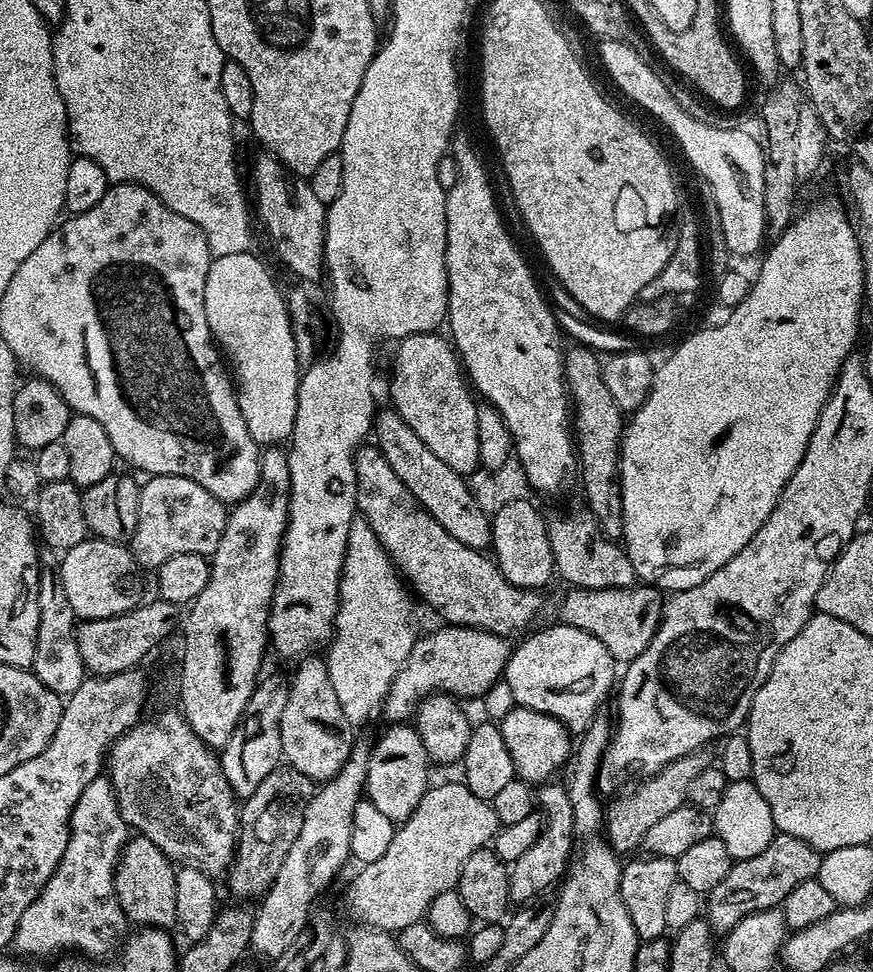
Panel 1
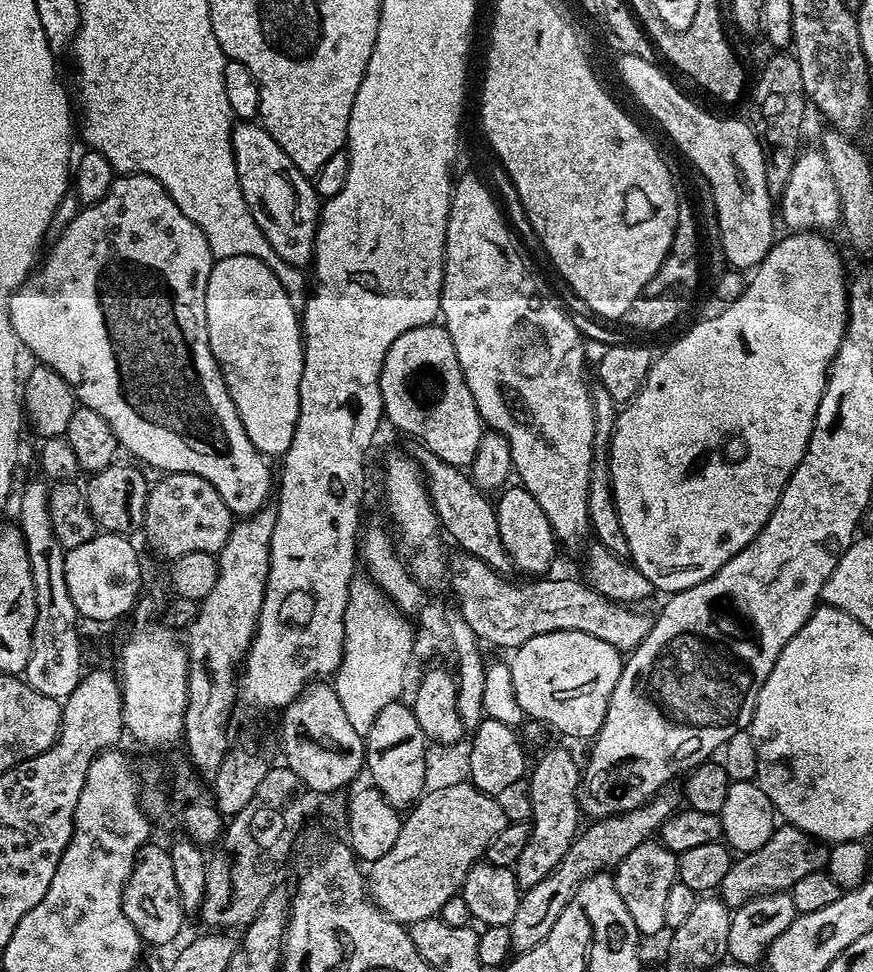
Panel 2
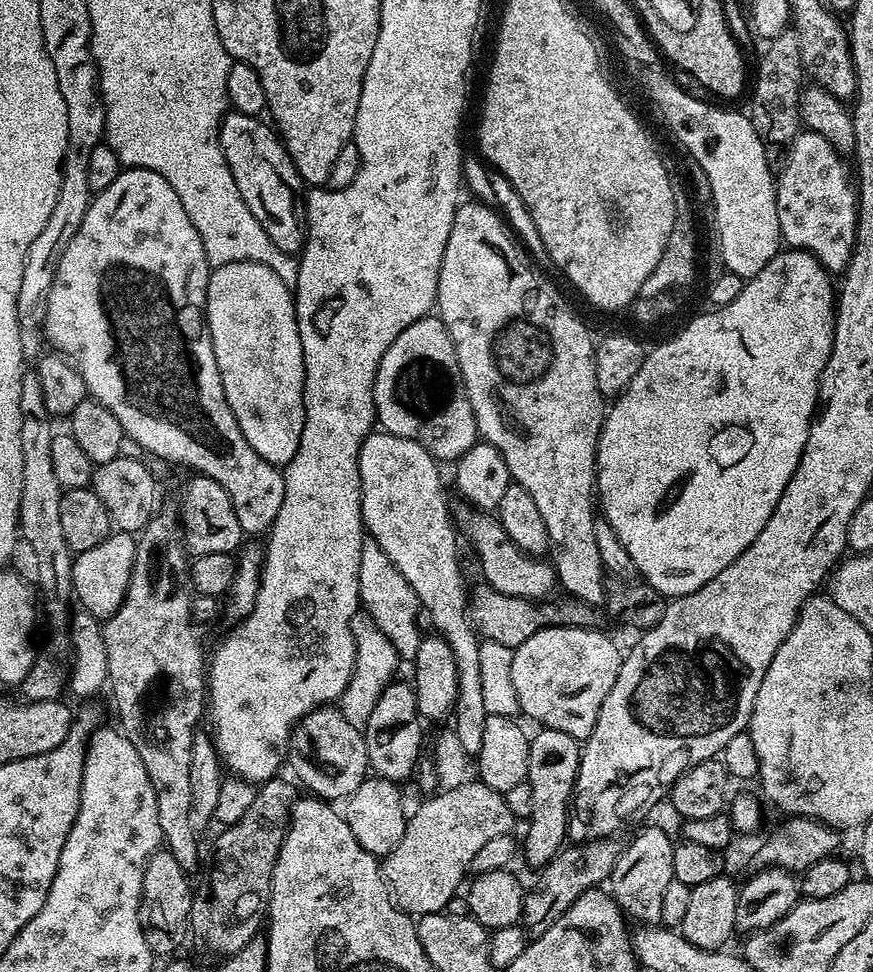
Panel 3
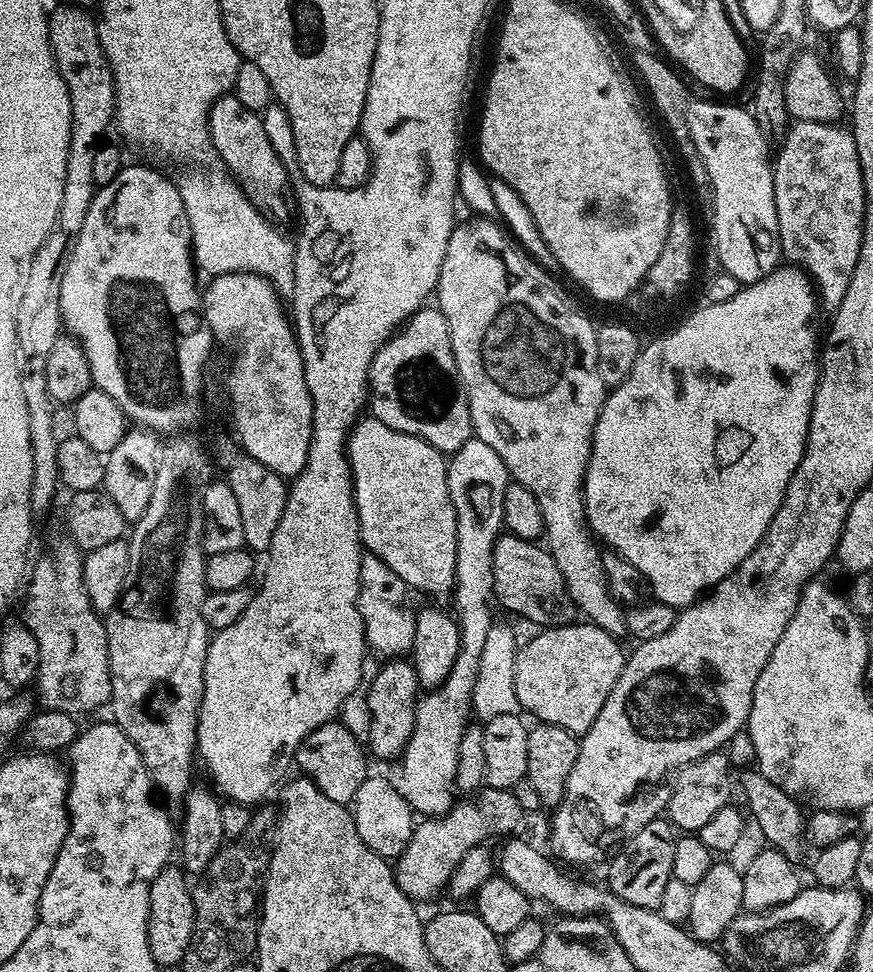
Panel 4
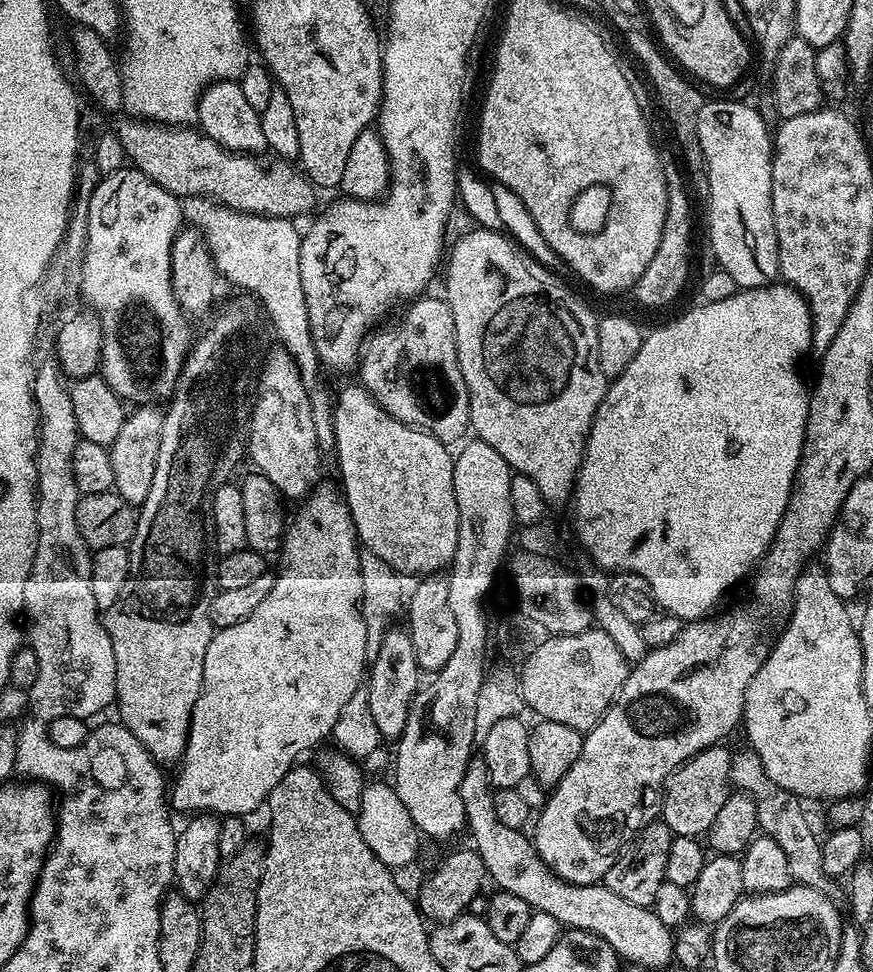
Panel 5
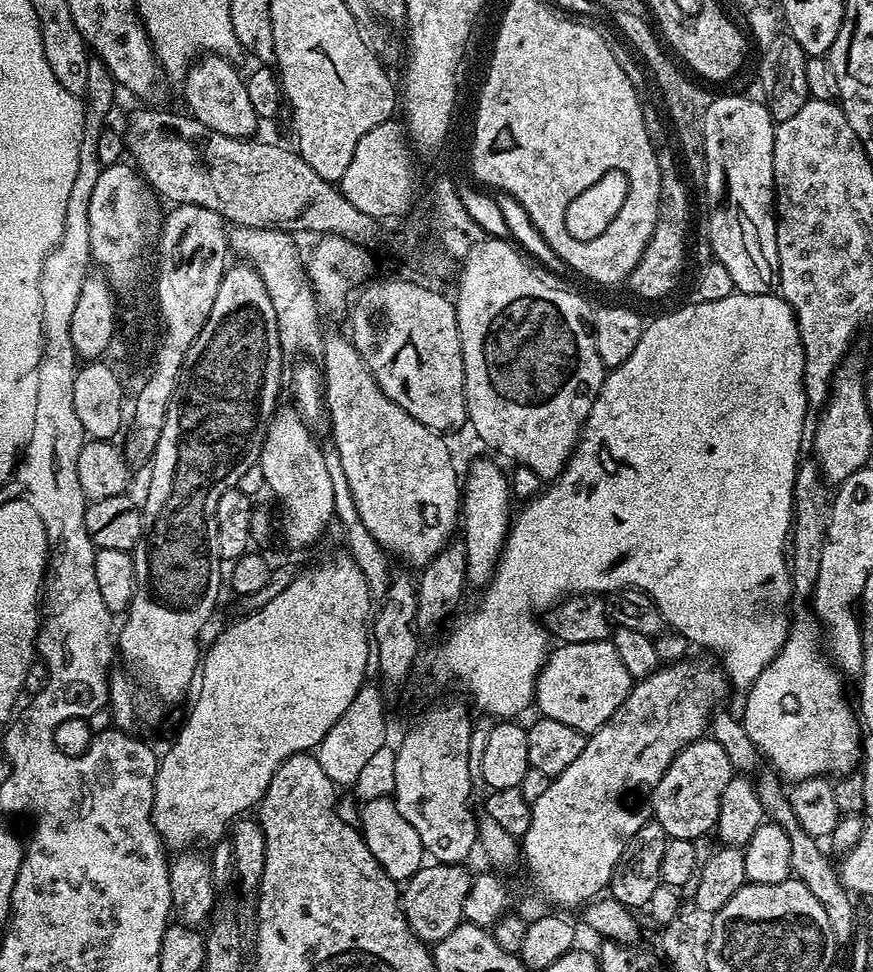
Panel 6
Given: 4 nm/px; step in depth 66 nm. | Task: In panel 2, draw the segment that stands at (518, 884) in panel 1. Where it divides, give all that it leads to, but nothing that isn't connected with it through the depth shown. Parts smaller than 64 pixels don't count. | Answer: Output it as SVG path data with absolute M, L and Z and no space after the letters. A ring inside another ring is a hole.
M548 748L534 760L527 781L532 819L526 846L522 846L522 854L518 854L518 862L514 865L516 881L521 889L538 886L538 882L542 882L558 862L562 862L566 850L570 850L581 831L582 804L579 799L576 801L576 791L579 793L582 788L581 761L576 761L568 748Z

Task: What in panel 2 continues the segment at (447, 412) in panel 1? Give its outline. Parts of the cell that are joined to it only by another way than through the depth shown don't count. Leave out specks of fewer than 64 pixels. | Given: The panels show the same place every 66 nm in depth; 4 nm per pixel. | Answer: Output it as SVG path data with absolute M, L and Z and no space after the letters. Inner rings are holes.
M433 322L426 326L418 326L414 330L406 330L406 334L402 334L398 342L390 346L390 350L384 355L384 365L380 371L380 393L387 423L392 423L398 431L412 436L408 438L423 444L450 466L467 469L472 465L486 425L480 418L474 394L470 394L470 386L466 386L462 366L458 366L454 342L450 342L450 334L439 323Z

